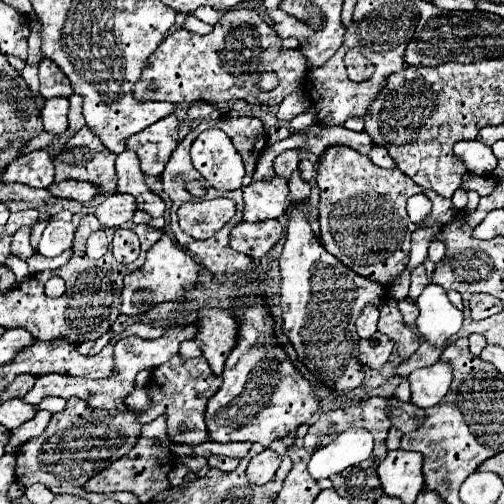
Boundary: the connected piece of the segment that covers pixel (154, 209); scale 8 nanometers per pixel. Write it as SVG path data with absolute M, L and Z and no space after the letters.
M147 189L147 193L137 195L137 199L139 199L139 209L147 211L153 217L161 217L165 213L165 209L167 209L165 201L159 195L155 195L153 191L149 191L149 189Z

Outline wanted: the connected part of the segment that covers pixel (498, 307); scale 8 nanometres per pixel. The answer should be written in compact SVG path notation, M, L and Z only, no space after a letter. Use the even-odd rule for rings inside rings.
M487 293L471 295L469 307L471 307L471 319L475 319L475 321L485 319L485 317L491 317L491 315L503 311L503 303L497 297L487 295Z

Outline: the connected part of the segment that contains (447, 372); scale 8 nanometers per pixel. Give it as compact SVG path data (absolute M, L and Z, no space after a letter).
M443 361L429 365L425 369L417 369L409 375L411 383L411 403L429 409L437 405L451 385L451 367Z

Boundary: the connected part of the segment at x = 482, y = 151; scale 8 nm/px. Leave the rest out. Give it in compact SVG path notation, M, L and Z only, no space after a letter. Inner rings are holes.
M459 141L453 151L463 159L469 173L491 177L493 169L497 167L497 157L493 155L491 147L483 145L481 141Z

